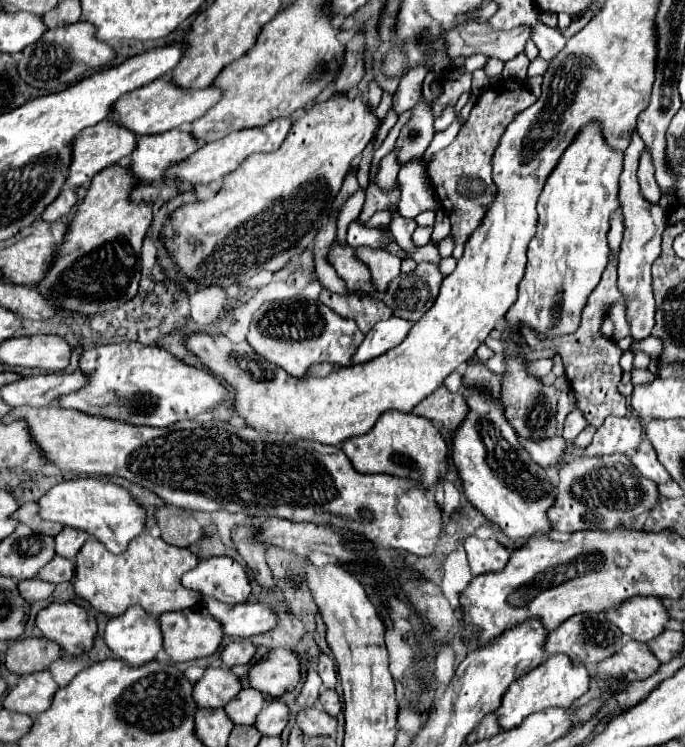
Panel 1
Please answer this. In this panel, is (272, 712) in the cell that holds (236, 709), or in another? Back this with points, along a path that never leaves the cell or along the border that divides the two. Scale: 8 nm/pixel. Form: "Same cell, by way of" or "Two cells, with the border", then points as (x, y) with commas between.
Two cells, with the border (254, 725), (255, 719), (258, 717), (258, 714), (262, 712), (264, 704), (266, 704), (268, 700)

